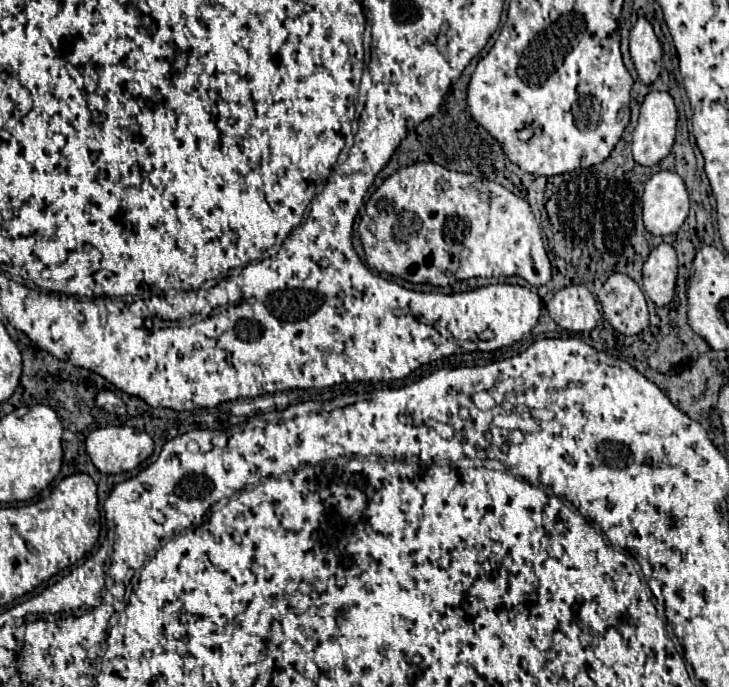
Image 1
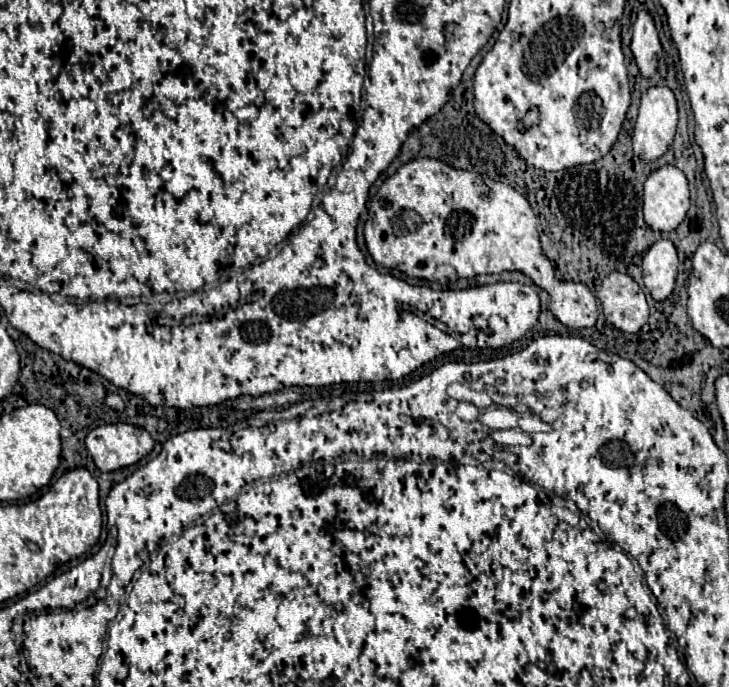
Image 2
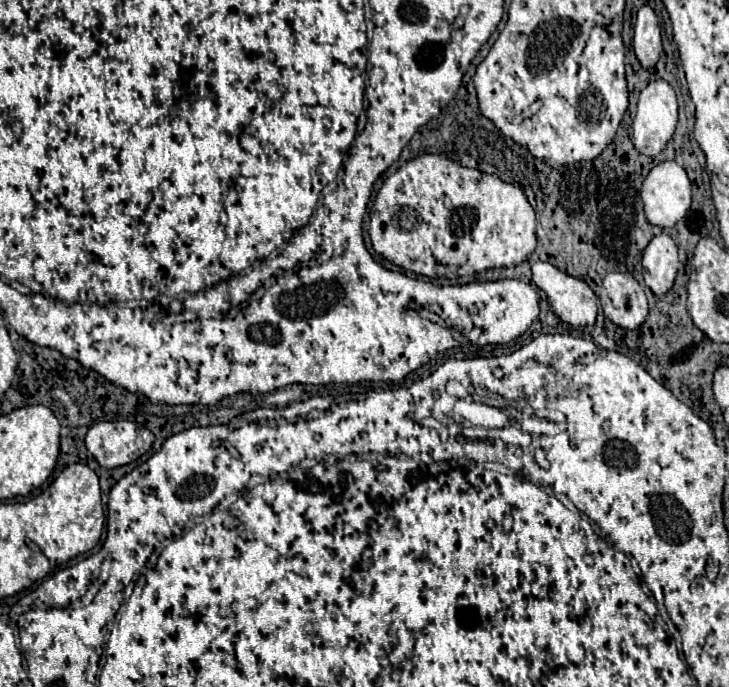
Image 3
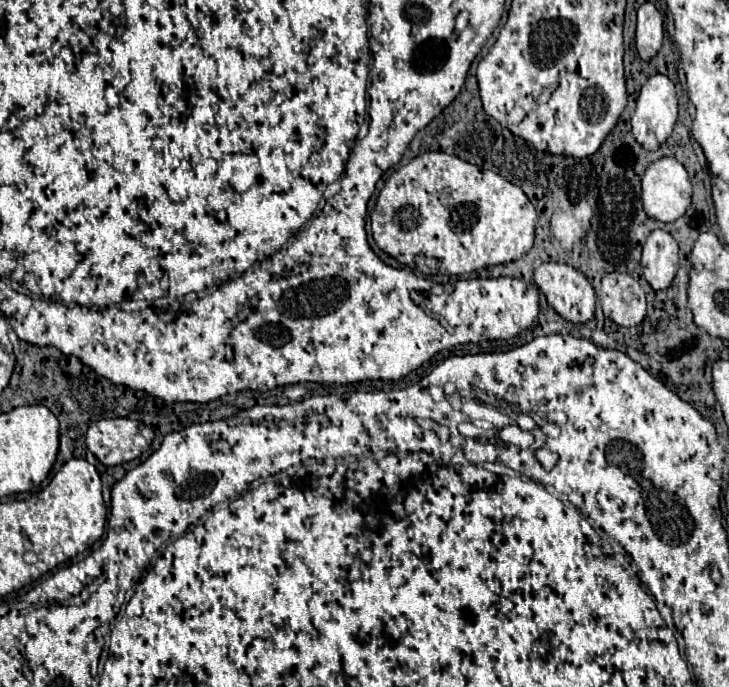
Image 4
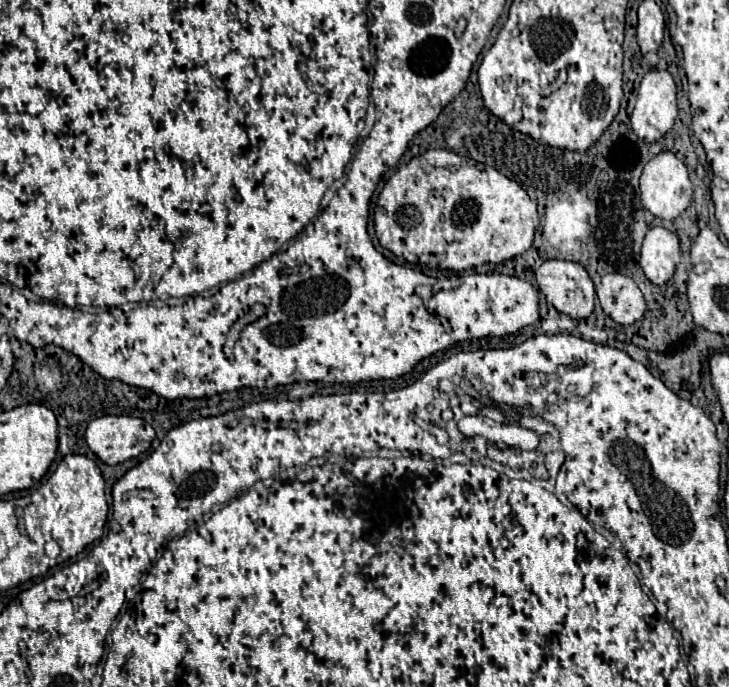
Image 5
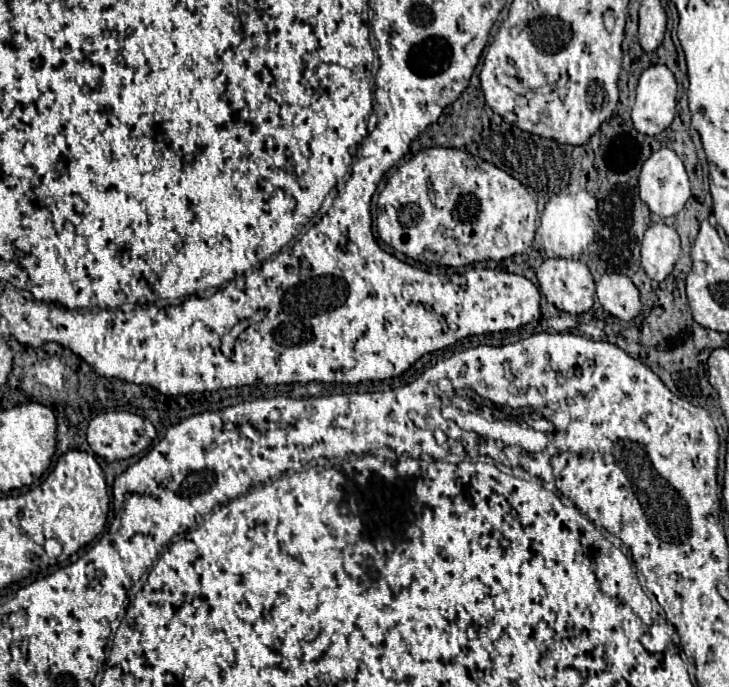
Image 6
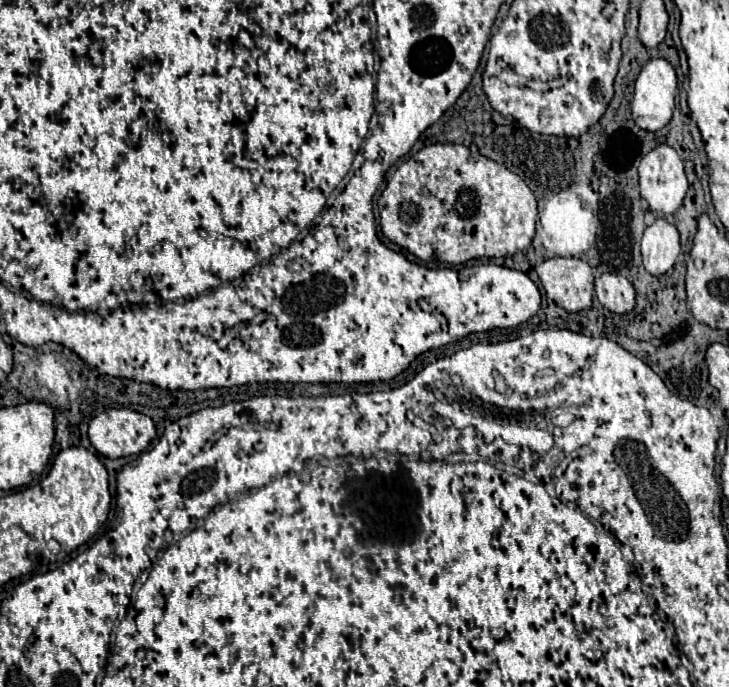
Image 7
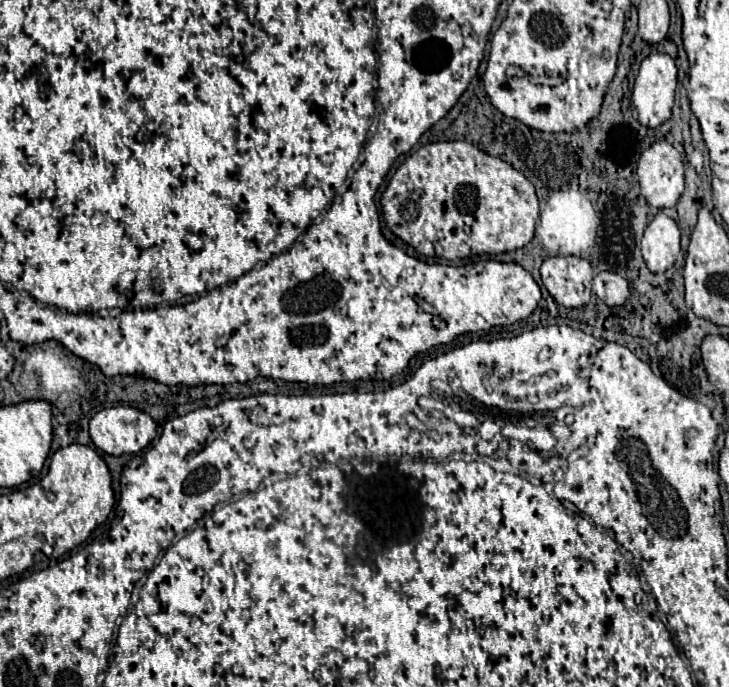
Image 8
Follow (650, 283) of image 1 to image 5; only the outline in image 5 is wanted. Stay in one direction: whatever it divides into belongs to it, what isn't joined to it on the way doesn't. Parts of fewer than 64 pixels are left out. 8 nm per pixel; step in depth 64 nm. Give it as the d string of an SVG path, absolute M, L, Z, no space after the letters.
M662 226L650 228L646 232L640 258L640 266L648 276L648 280L658 286L666 284L672 278L678 260L680 260L680 244L676 232Z

